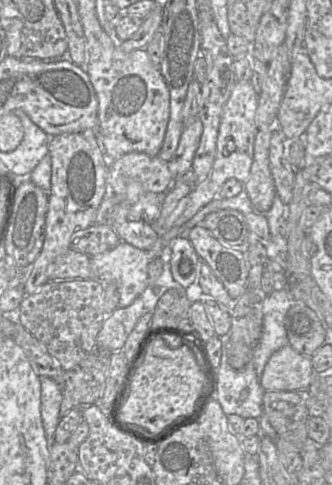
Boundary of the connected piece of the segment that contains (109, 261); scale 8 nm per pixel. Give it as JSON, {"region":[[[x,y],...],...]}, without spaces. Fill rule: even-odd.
{"region":[[[158,236],[158,245],[149,250],[138,249],[128,243],[120,242],[116,247],[107,252],[90,256],[92,276],[101,282],[114,282],[120,293],[119,307],[128,307],[148,287],[148,265],[154,259],[168,253],[170,241],[161,240]]]}

